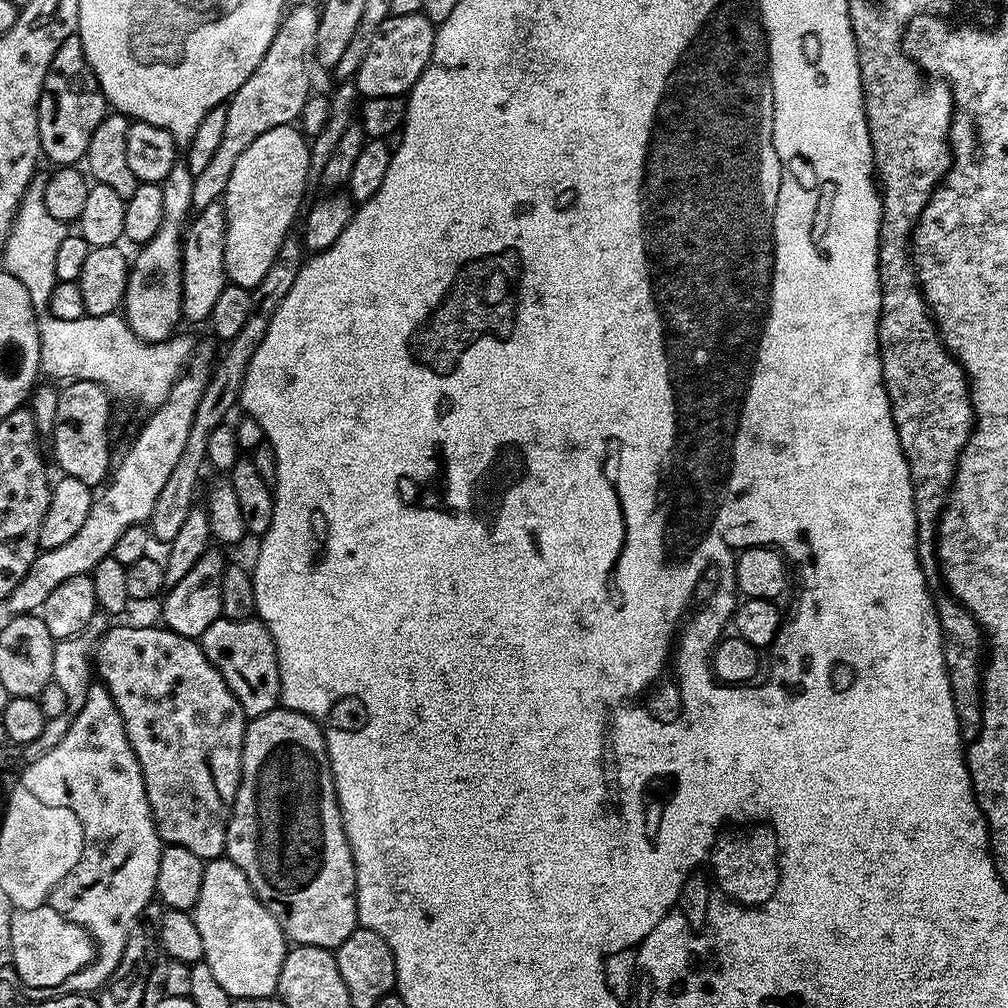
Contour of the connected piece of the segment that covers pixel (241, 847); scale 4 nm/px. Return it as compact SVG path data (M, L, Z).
M277 706L247 721L240 785L232 807L232 817L228 819L226 856L235 862L242 874L246 874L257 898L263 902L266 910L270 910L293 945L305 944L335 950L357 928L356 867L344 833L340 803L336 801L328 747L320 725L306 714Z

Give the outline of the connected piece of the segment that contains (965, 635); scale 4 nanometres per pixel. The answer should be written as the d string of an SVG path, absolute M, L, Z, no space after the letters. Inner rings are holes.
M941 595L935 601L940 633L944 636L944 661L956 703L960 739L971 742L980 732L980 686L982 657L986 652L986 637L976 619L953 596Z

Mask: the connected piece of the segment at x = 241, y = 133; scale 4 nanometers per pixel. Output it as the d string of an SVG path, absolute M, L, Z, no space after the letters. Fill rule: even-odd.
M312 2L292 8L281 19L274 42L270 42L270 50L266 50L254 74L250 74L250 78L246 78L246 82L242 82L242 86L238 86L235 94L226 101L226 130L212 160L202 169L202 174L195 176L193 209L205 208L223 197L234 162L242 158L242 150L246 150L254 138L266 134L266 130L274 130L274 126L299 121L302 106L306 106L308 97L314 92L312 68L316 59L319 21L320 13Z

